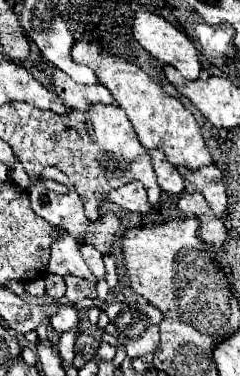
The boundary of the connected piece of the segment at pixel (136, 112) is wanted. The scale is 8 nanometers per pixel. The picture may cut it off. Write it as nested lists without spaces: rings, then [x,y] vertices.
[[[76,41],[72,45],[72,61],[84,63],[90,69],[94,69],[100,83],[112,93],[116,103],[126,111],[128,119],[136,129],[140,143],[146,149],[162,149],[166,159],[176,167],[184,165],[190,169],[198,169],[202,165],[212,163],[212,157],[204,145],[204,139],[194,115],[178,99],[170,97],[158,83],[154,83],[138,65],[134,65],[124,57],[110,55],[86,41]]]

